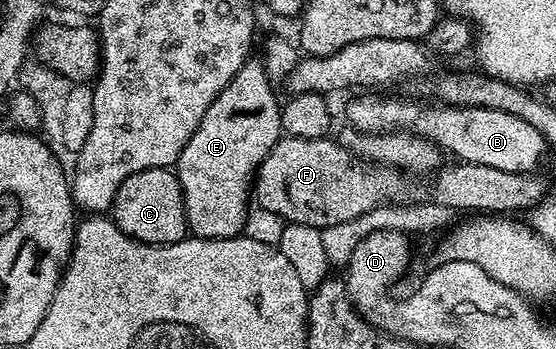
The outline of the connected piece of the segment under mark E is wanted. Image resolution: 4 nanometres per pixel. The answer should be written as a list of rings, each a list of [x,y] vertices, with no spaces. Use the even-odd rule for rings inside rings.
[[[262,58],[248,59],[241,69],[221,89],[219,96],[205,109],[205,117],[201,117],[201,125],[189,137],[189,145],[181,149],[181,157],[175,162],[174,172],[179,179],[185,201],[185,217],[187,230],[196,239],[233,239],[244,234],[243,226],[247,223],[247,202],[253,199],[255,172],[259,163],[277,145],[284,134],[282,125],[281,103],[275,100],[275,91],[271,88],[269,68]]]

